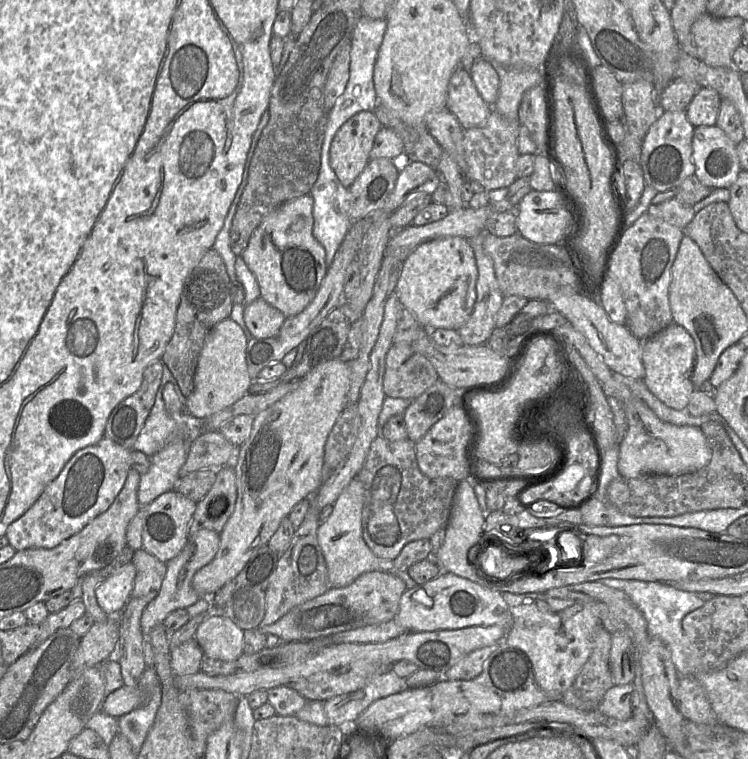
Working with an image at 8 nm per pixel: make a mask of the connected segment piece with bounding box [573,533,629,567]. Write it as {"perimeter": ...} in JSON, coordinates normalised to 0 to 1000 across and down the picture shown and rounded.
{"perimeter":[[[771,704],[778,719],[781,734],[766,746],[793,747],[805,740],[826,725],[841,718],[840,709],[829,709],[825,705],[798,706],[793,704]]]}

